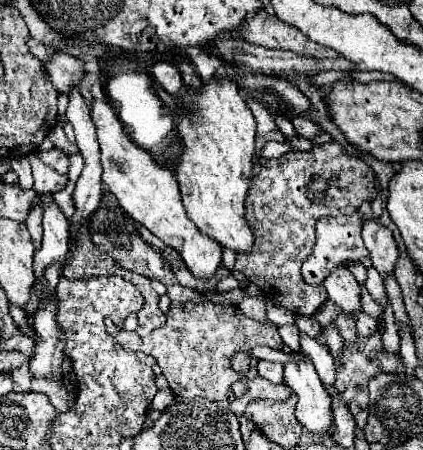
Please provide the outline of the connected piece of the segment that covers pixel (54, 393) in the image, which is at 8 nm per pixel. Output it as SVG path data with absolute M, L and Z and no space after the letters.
M32 379L32 390L47 395L50 403L60 413L68 411L68 407L72 407L75 401L75 395L72 392L67 393L65 385L54 379Z

